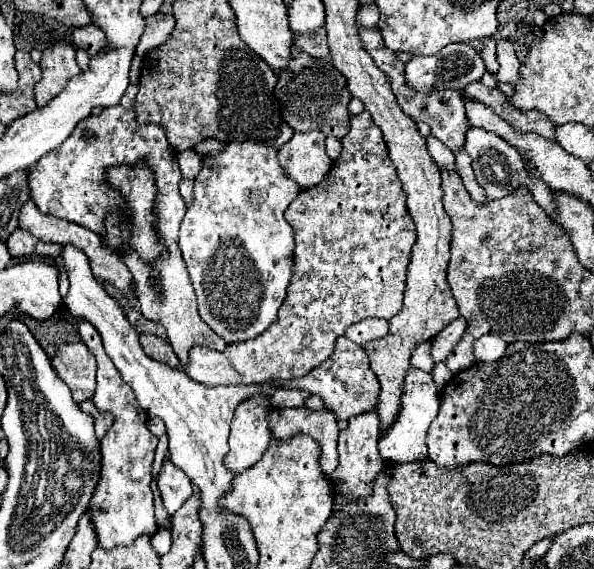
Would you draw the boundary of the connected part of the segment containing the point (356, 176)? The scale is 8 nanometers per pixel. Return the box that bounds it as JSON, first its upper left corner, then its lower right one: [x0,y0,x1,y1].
[179,111,415,387]

